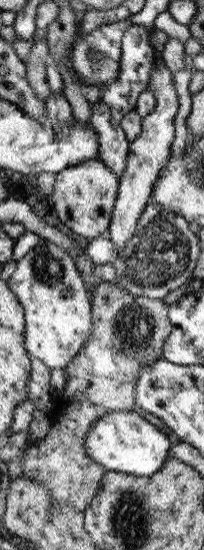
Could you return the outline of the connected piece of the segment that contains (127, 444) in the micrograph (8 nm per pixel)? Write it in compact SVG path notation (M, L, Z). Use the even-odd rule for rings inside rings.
M108 412L100 416L86 434L86 455L108 471L130 473L134 476L152 476L165 467L170 451L168 436L140 414L132 412Z

